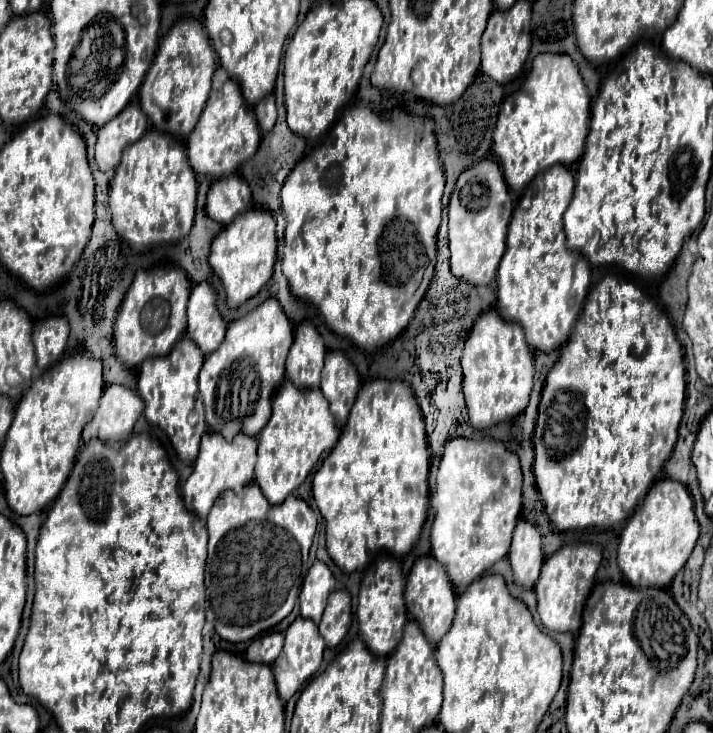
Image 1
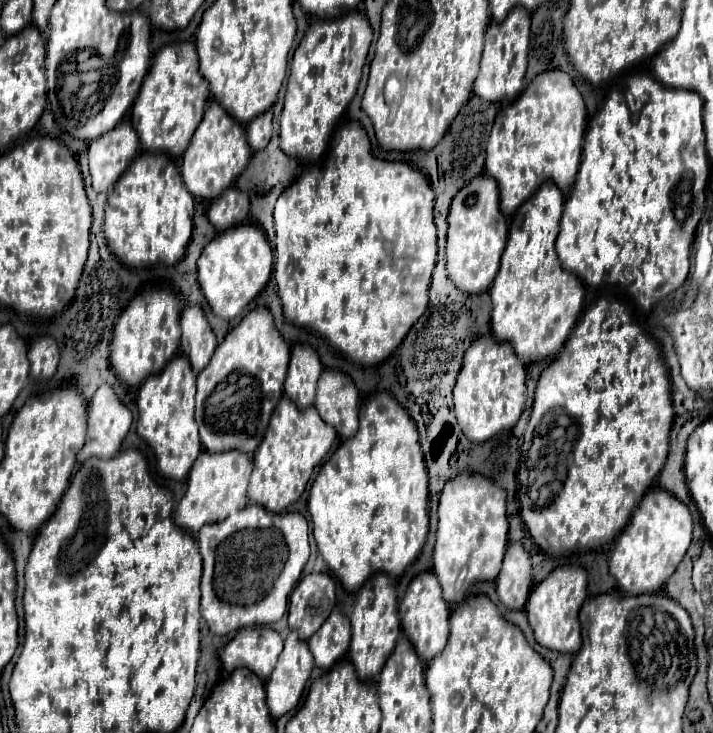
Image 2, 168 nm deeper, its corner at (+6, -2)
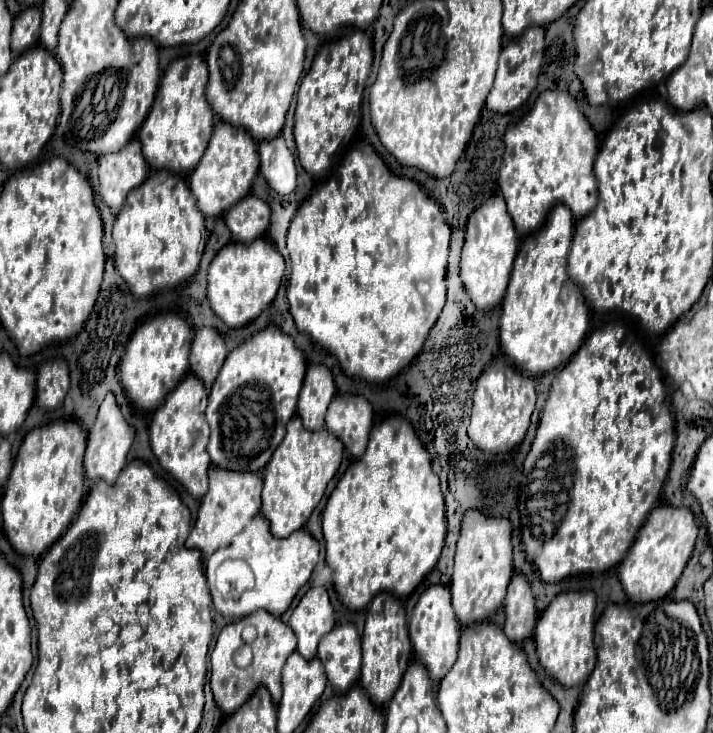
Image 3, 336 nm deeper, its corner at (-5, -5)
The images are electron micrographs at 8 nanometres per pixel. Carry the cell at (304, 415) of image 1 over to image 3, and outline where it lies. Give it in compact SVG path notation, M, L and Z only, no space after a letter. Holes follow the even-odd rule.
M295 416L287 424L287 434L273 452L269 464L263 470L263 508L261 516L269 522L275 538L287 538L295 530L301 530L311 512L321 502L327 484L337 474L343 460L343 444L331 436L325 428L309 432L303 428L301 418Z

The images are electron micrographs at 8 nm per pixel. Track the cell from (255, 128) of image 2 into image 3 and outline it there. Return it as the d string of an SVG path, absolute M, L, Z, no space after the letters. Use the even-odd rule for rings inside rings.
M277 136L271 142L261 142L259 156L261 156L261 174L265 176L267 184L279 194L293 192L297 176L295 158L287 148L285 140Z

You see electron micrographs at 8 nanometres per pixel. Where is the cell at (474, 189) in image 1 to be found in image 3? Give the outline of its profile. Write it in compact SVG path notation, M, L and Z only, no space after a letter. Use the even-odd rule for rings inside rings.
M493 196L489 202L485 202L481 208L477 208L471 214L467 222L465 246L461 254L461 280L465 284L471 302L479 310L489 310L501 304L517 248L519 248L519 238L511 222L511 216L507 214L505 200L501 196Z

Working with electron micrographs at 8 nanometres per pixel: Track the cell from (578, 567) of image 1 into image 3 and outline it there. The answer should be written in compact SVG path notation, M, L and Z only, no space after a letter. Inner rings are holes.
M563 592L553 598L547 610L541 614L535 626L535 644L539 664L561 686L581 686L587 682L597 662L597 650L593 644L595 624L595 594L589 592Z

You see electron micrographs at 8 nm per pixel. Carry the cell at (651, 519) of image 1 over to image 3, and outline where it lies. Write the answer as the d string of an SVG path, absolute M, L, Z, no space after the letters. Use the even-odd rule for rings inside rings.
M669 504L653 508L647 516L647 522L641 526L627 558L619 566L619 580L629 600L643 604L665 598L673 590L675 582L681 578L683 568L691 558L695 540L697 524L689 508L675 508Z

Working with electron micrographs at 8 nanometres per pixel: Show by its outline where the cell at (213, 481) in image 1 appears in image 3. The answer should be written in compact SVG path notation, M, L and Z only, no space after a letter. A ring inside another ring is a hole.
M209 468L209 492L201 500L197 522L187 538L187 548L199 550L203 556L213 554L217 548L229 546L233 538L255 518L261 510L263 480L255 472L231 472L223 468Z

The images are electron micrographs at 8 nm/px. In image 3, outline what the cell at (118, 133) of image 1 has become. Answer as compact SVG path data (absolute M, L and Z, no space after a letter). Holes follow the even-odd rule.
M131 140L119 154L99 158L99 194L117 214L131 188L141 186L147 178L147 162L141 154L139 140Z

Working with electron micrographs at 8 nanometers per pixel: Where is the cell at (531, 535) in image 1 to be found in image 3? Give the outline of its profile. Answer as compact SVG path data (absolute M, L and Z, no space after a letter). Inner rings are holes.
M515 574L505 598L505 634L511 642L523 642L533 636L537 624L537 608L527 578Z

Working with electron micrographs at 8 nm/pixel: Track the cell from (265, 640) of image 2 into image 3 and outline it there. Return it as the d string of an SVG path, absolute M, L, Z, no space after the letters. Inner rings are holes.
M257 610L255 614L249 614L237 622L231 622L227 626L223 626L215 650L211 654L211 690L213 690L213 698L215 704L221 708L221 712L225 716L231 716L237 708L241 708L259 686L265 686L271 696L273 702L279 704L281 698L281 668L285 666L285 660L289 658L289 654L293 654L297 650L297 638L295 632L283 624L279 618L275 618L273 614L267 614L265 610ZM251 624L257 630L257 636L251 640L251 648L253 648L253 660L247 668L239 668L233 660L233 654L239 646L243 646L243 628Z

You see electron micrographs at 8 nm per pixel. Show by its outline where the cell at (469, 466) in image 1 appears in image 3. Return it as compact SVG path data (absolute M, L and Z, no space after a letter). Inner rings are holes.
M469 510L463 518L461 536L457 542L453 580L449 584L453 610L461 626L481 624L503 606L507 586L513 576L511 562L511 524L503 518L487 518L479 510Z

